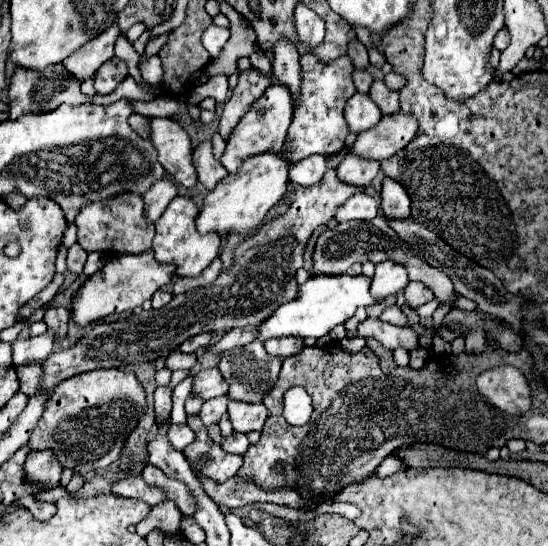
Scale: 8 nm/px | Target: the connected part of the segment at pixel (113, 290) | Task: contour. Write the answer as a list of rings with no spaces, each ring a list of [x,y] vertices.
[[[153,252],[113,256],[97,274],[93,274],[73,296],[73,316],[77,326],[87,326],[99,318],[105,318],[113,312],[133,310],[149,300],[155,290],[169,284],[175,276],[175,264],[161,264],[153,258]]]

